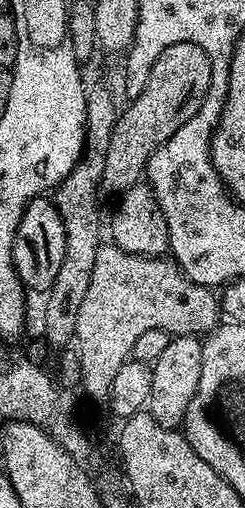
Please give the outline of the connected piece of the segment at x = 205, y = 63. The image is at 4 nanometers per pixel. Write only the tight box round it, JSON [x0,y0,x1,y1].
[100,43,211,197]

